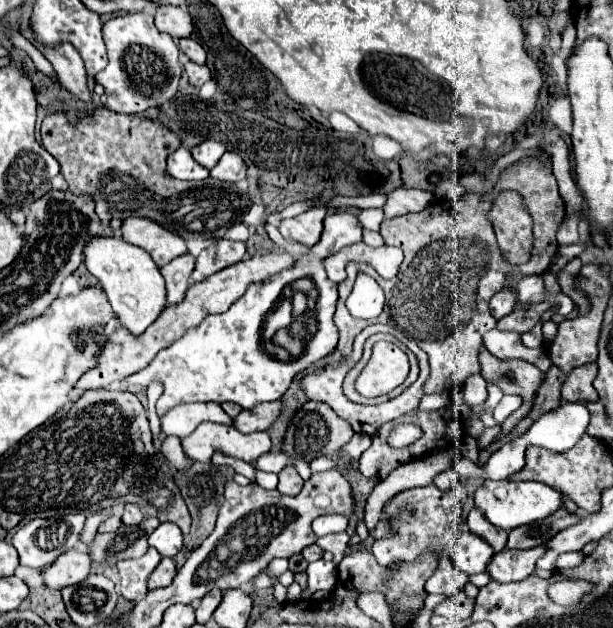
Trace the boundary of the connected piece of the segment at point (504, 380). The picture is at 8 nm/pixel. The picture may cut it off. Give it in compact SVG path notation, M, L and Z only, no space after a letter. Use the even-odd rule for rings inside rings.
M486 348L482 350L480 362L482 362L482 378L486 382L500 386L504 394L520 394L524 398L524 406L502 424L502 434L498 438L504 438L528 414L532 398L540 382L544 380L544 374L536 366L518 358L500 360L494 354L490 354Z

